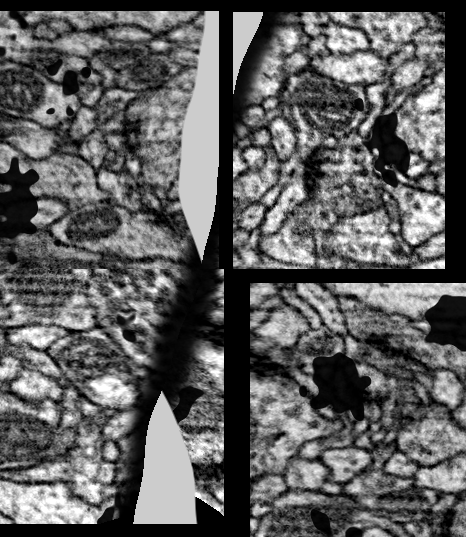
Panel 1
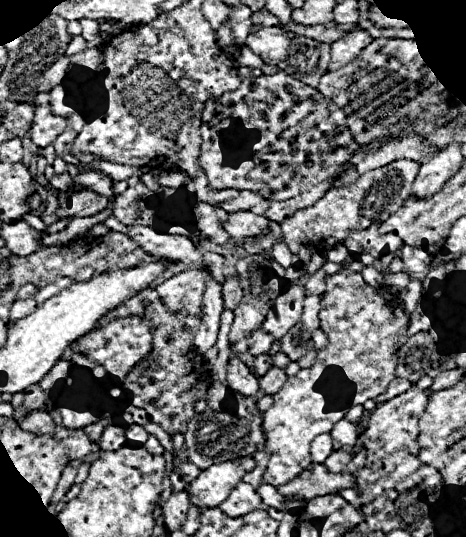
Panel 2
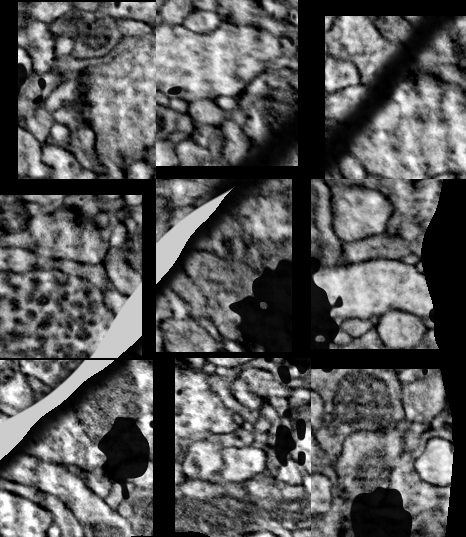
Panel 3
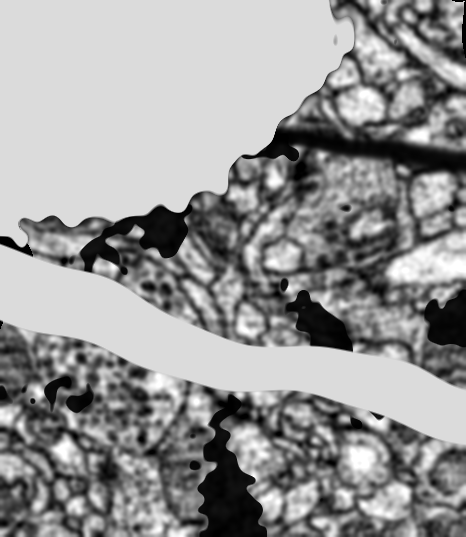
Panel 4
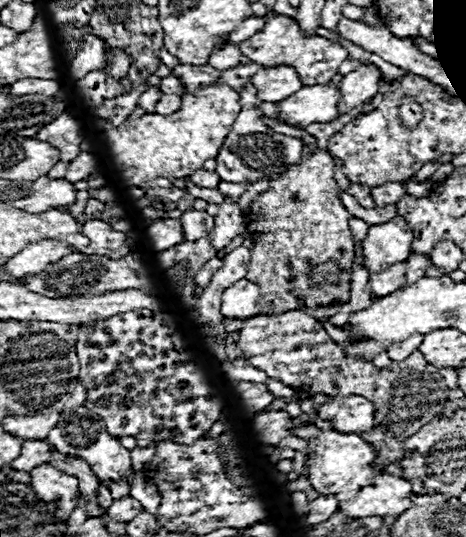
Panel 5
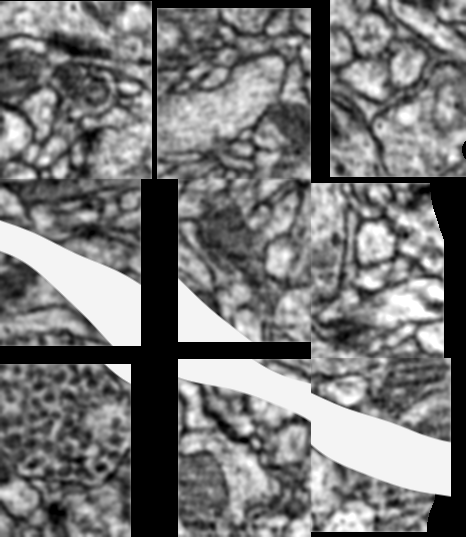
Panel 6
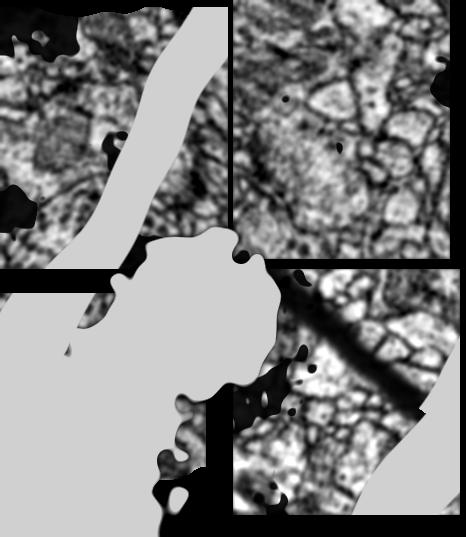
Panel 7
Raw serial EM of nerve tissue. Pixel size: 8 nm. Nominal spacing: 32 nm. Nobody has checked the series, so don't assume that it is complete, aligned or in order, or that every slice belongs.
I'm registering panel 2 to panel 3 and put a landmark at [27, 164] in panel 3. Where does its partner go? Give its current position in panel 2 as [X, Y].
[403, 220]

